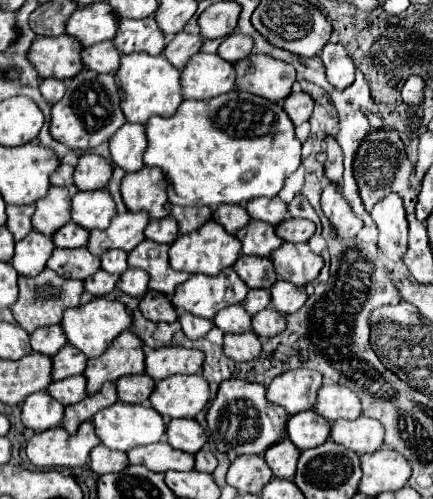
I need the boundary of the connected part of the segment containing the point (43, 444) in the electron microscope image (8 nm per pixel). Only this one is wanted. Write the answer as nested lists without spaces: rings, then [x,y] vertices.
[[[85,421],[75,435],[67,435],[63,427],[33,435],[27,457],[35,467],[79,467],[89,461],[91,449],[99,443],[93,421]]]

